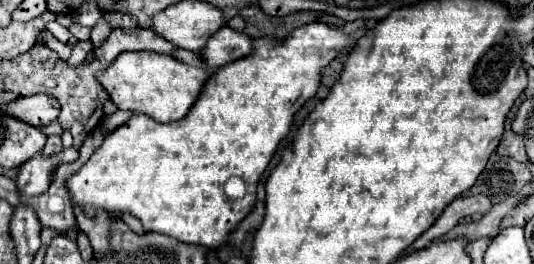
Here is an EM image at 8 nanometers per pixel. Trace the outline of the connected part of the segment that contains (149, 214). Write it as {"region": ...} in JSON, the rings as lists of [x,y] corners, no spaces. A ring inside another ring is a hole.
{"region":[[[314,22],[314,24],[306,24],[306,26],[300,26],[296,28],[284,42],[280,44],[270,44],[268,40],[256,40],[254,42],[254,52],[250,56],[246,56],[246,60],[236,60],[236,62],[230,62],[226,66],[220,66],[212,76],[210,80],[206,82],[200,98],[196,100],[196,104],[190,108],[190,112],[180,120],[180,122],[156,122],[152,120],[150,116],[146,114],[134,114],[126,124],[118,126],[112,134],[106,136],[106,140],[102,142],[100,148],[96,148],[96,152],[90,156],[90,160],[78,170],[74,172],[70,178],[68,178],[68,188],[72,192],[72,198],[76,200],[76,204],[90,216],[94,218],[94,212],[96,210],[104,210],[108,214],[112,214],[114,218],[120,218],[120,214],[126,214],[130,212],[132,216],[136,216],[144,230],[146,232],[158,232],[158,234],[164,234],[164,236],[172,236],[174,240],[180,240],[180,242],[186,242],[186,244],[200,244],[200,246],[206,246],[206,248],[218,248],[222,242],[226,242],[226,236],[236,228],[236,224],[240,220],[246,218],[246,214],[254,208],[254,200],[256,200],[256,184],[260,180],[260,176],[264,174],[264,170],[268,168],[278,144],[288,136],[290,132],[290,126],[292,126],[292,120],[294,120],[294,114],[300,110],[300,106],[312,98],[316,94],[316,90],[320,88],[320,80],[322,80],[322,70],[340,54],[340,52],[346,52],[350,54],[354,50],[354,44],[348,44],[350,42],[350,34],[346,34],[344,30],[340,28],[334,28],[330,24],[324,24],[324,22]],[[230,176],[240,176],[244,182],[246,182],[246,196],[238,202],[226,198],[222,186],[224,182],[230,178]]]}

